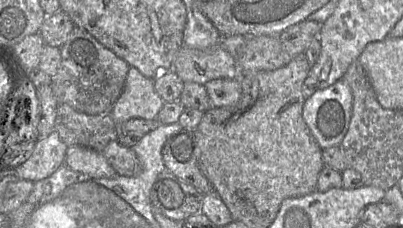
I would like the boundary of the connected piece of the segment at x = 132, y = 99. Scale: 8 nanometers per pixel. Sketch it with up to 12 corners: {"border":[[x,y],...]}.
{"border":[[130,66],[111,115],[116,125],[157,119],[164,101],[153,79]]}

